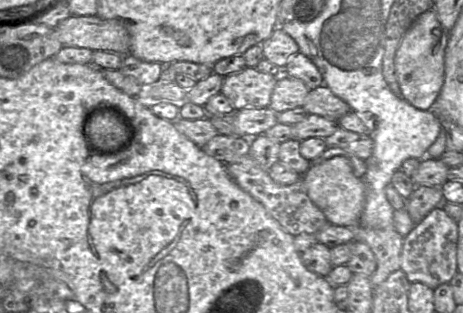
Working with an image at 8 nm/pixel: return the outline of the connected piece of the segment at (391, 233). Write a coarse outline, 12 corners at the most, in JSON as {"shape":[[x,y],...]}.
{"shape":[[351,228],[376,258],[373,286],[400,270],[404,237],[395,228]]}

